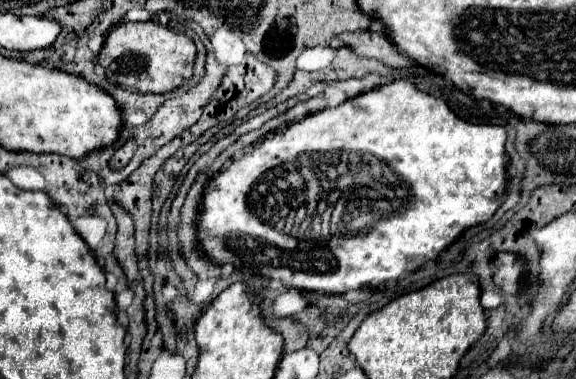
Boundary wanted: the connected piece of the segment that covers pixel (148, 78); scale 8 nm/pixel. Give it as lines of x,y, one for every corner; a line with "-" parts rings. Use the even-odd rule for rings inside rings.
124,22
106,36
98,64
106,76
112,76
114,70
114,82
120,86
142,94
166,94
192,78
194,50
188,44
194,44
194,40
168,26
156,22

